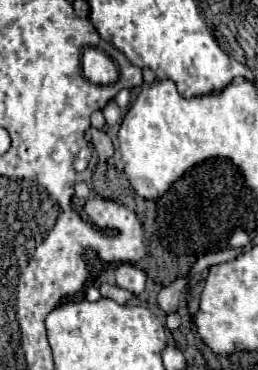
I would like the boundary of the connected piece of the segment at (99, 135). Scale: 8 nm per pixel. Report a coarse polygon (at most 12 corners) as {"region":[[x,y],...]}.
{"region":[[88,128],[86,142],[98,156],[110,158],[114,148],[104,130]]}

